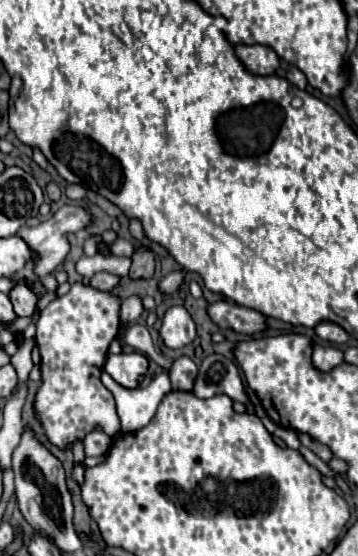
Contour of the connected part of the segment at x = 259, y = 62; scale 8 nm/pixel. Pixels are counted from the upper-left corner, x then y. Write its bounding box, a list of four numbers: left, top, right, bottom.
[235,46,279,76]

